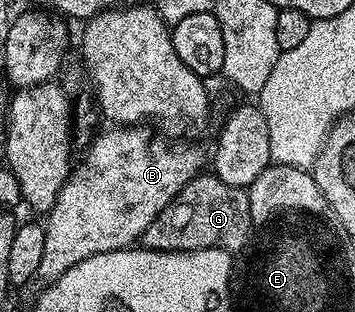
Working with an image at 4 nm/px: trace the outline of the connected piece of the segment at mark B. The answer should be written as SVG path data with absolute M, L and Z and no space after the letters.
M143 124L108 128L112 129L105 133L97 132L91 138L84 162L81 165L79 162L69 172L68 182L64 184L62 191L58 191L54 207L46 214L46 251L36 272L36 277L44 280L44 283L57 281L67 269L80 263L82 259L135 246L143 238L146 227L154 223L162 207L166 207L166 203L170 203L170 199L174 199L174 195L178 195L178 191L182 191L182 187L190 183L192 176L205 168L204 153L196 145L167 145L162 138L155 137L148 130L151 128Z

